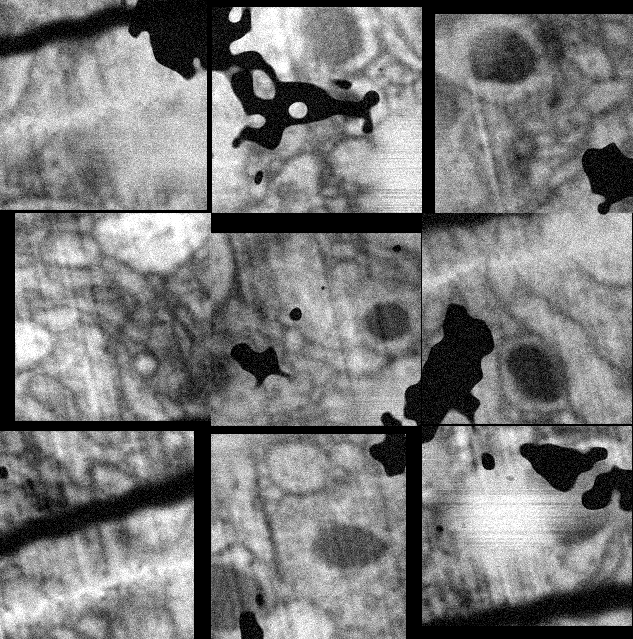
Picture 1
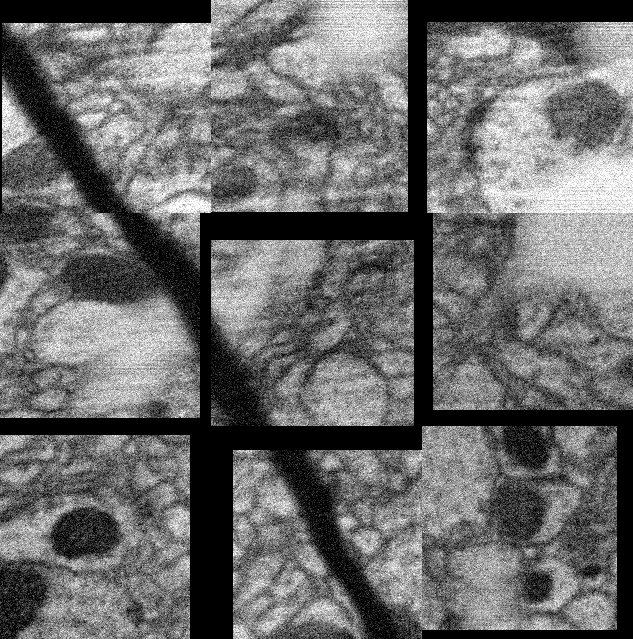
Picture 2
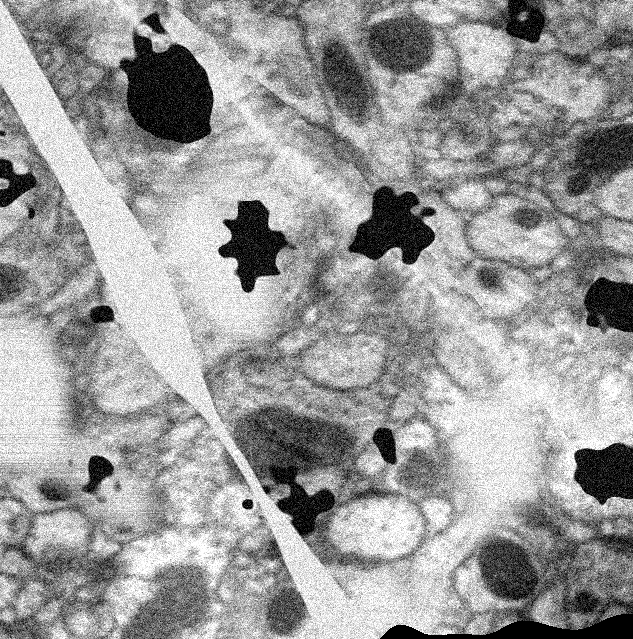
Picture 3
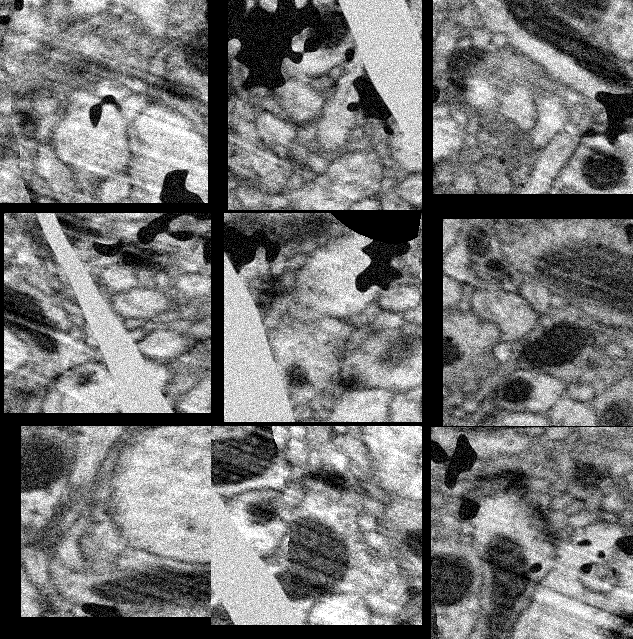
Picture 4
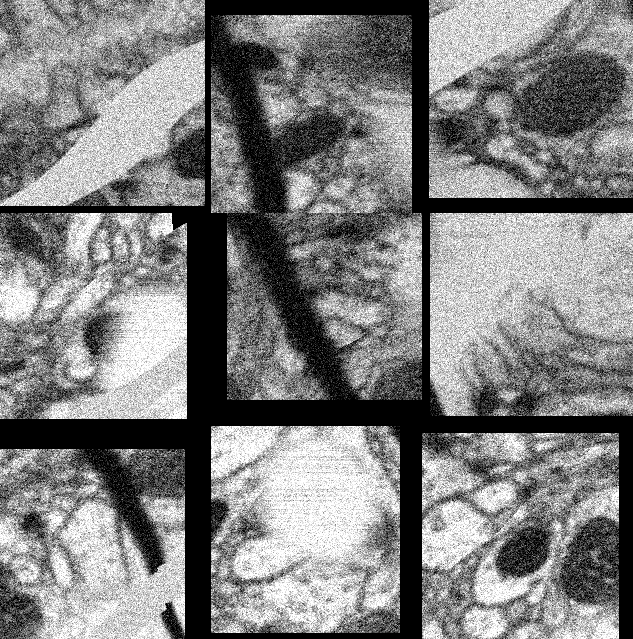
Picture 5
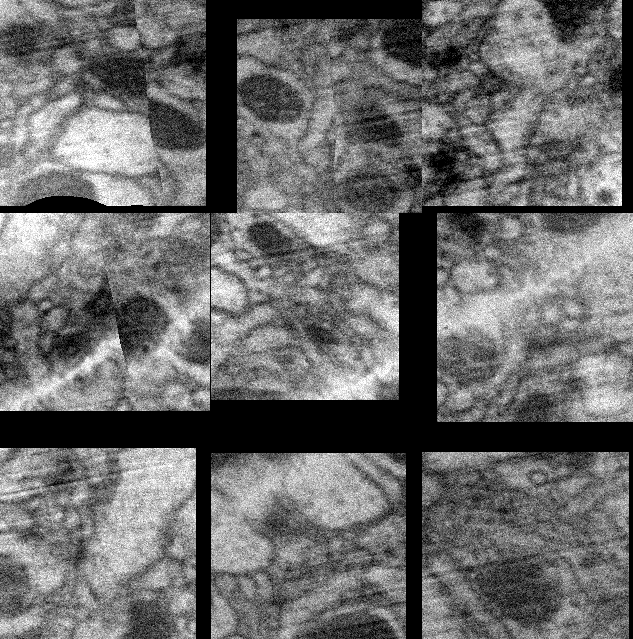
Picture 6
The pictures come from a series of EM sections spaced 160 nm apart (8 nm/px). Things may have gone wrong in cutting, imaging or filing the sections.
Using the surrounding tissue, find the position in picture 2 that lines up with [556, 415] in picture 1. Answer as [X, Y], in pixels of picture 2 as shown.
[542, 475]

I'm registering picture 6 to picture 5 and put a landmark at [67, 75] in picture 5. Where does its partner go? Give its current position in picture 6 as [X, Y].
[453, 103]

